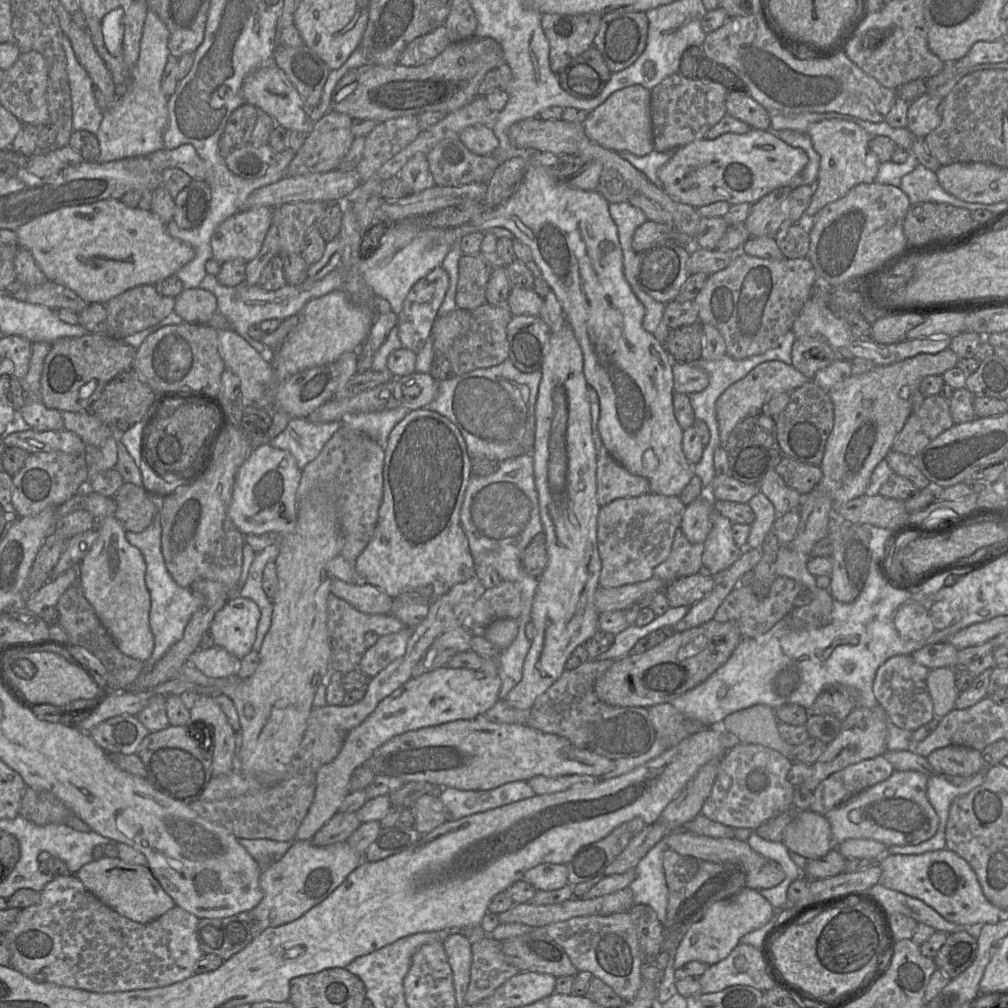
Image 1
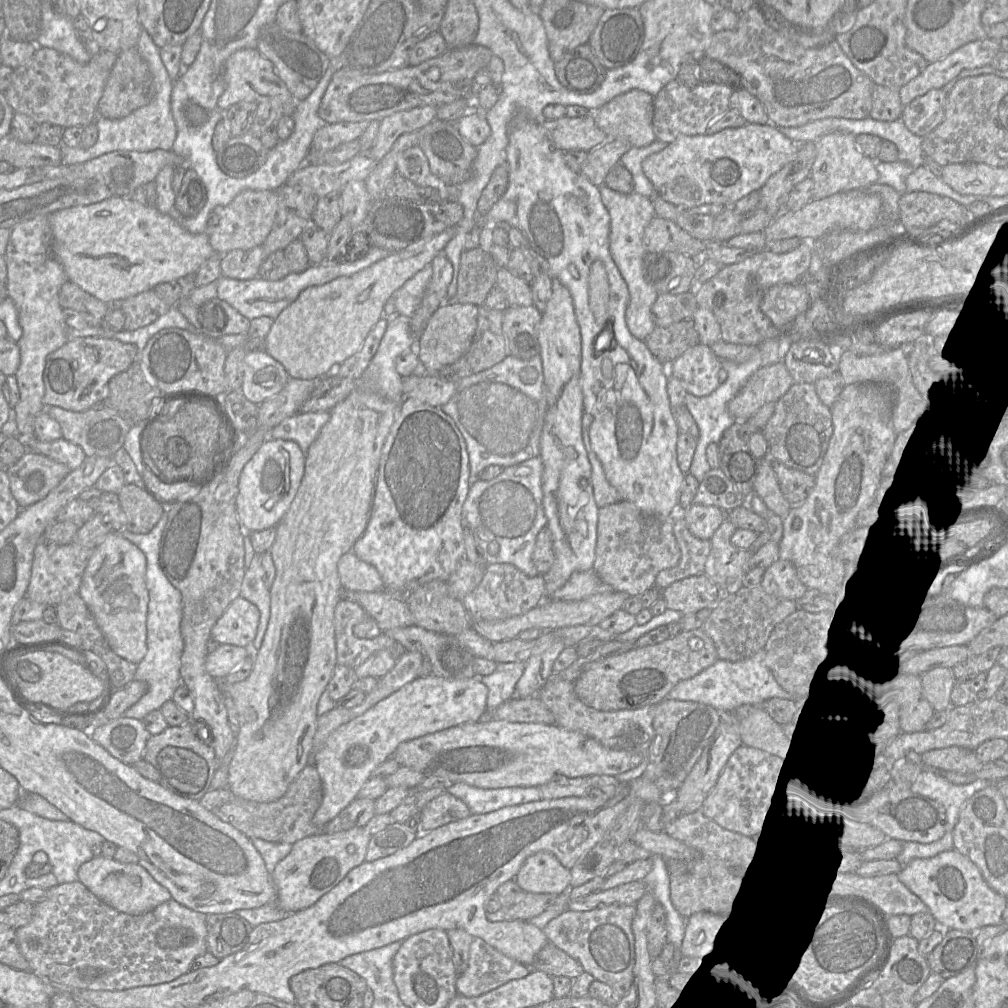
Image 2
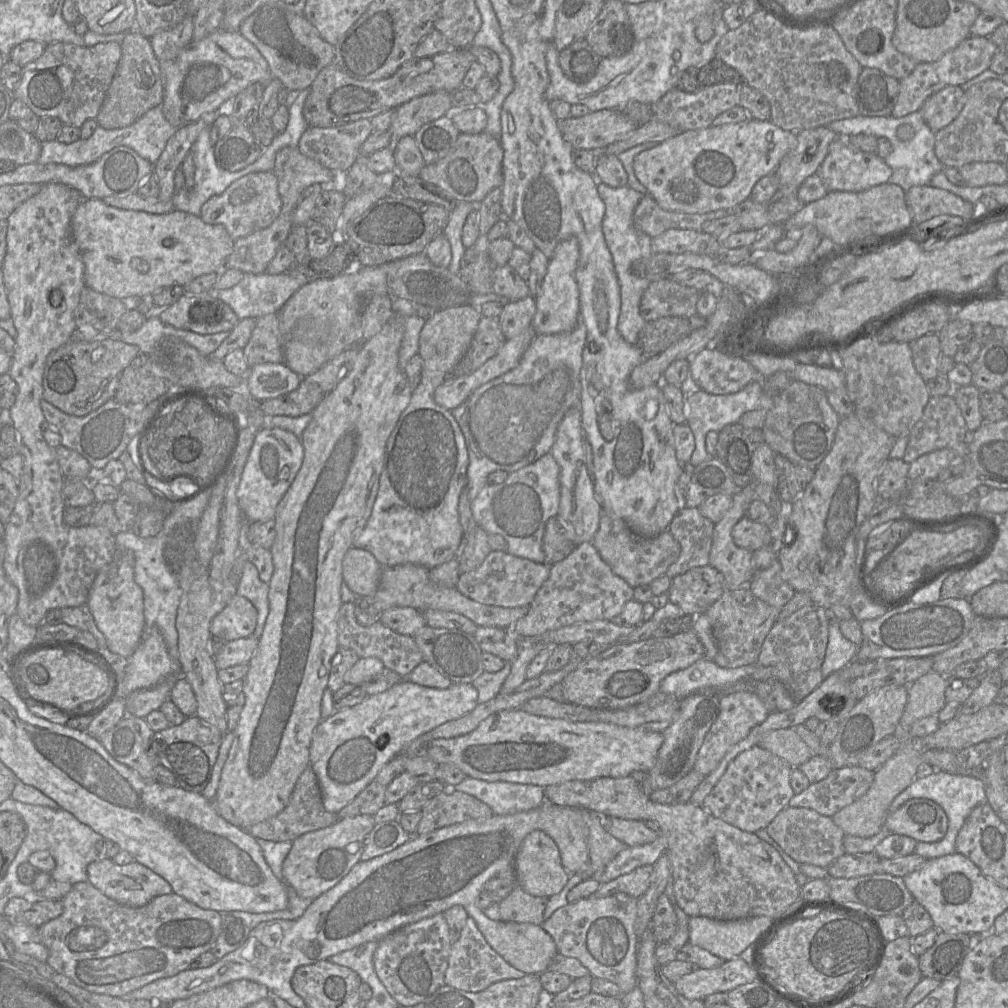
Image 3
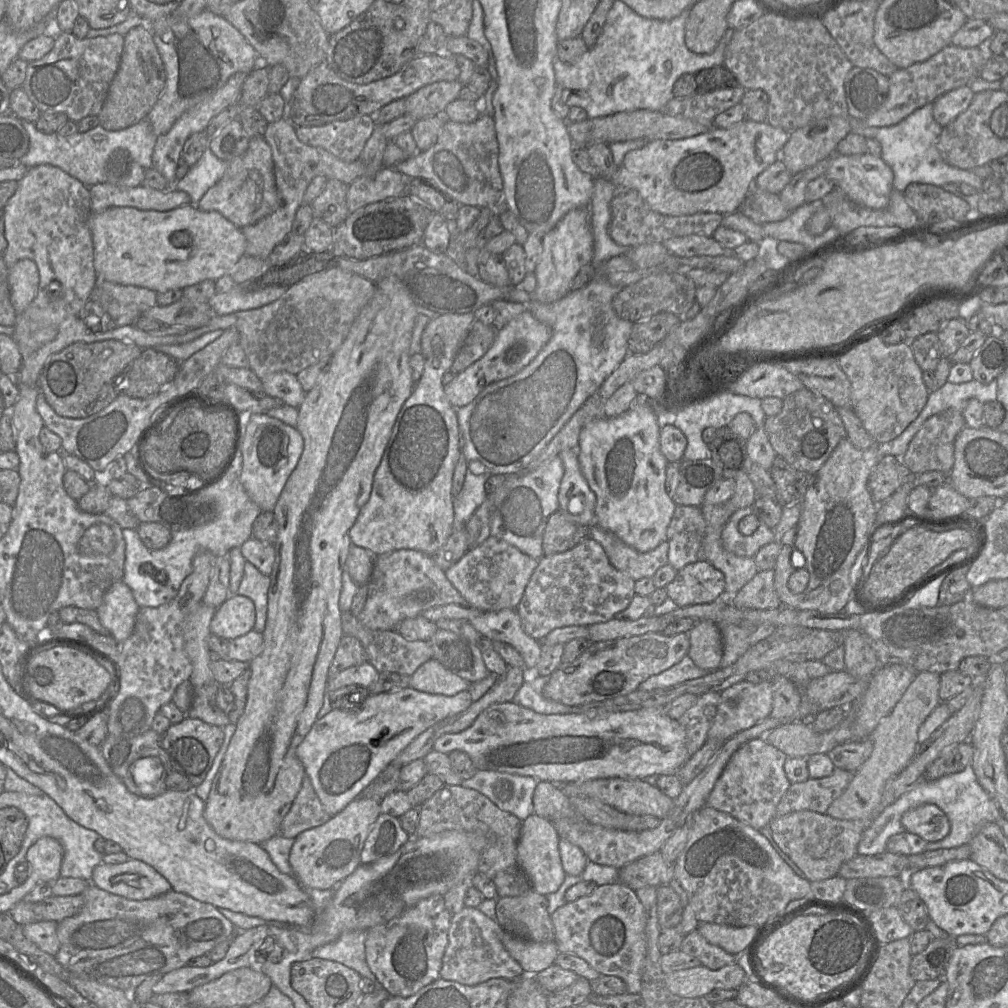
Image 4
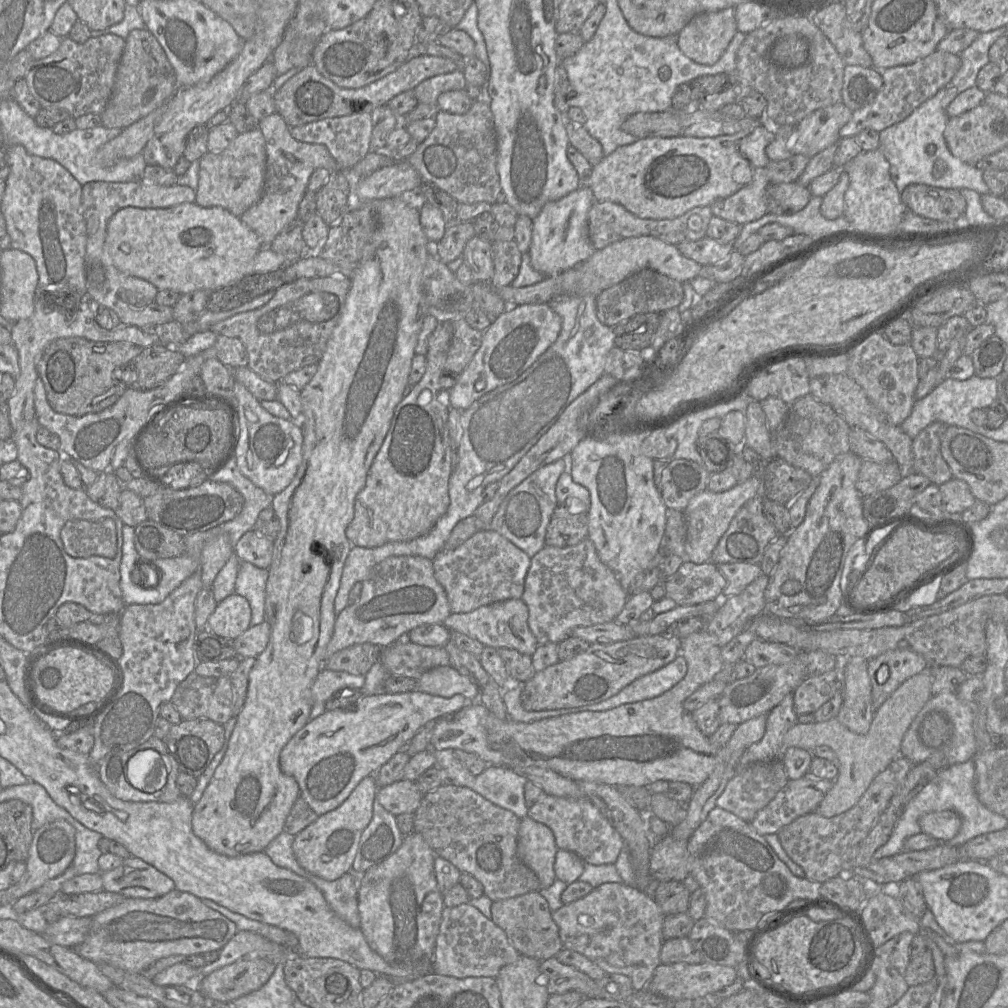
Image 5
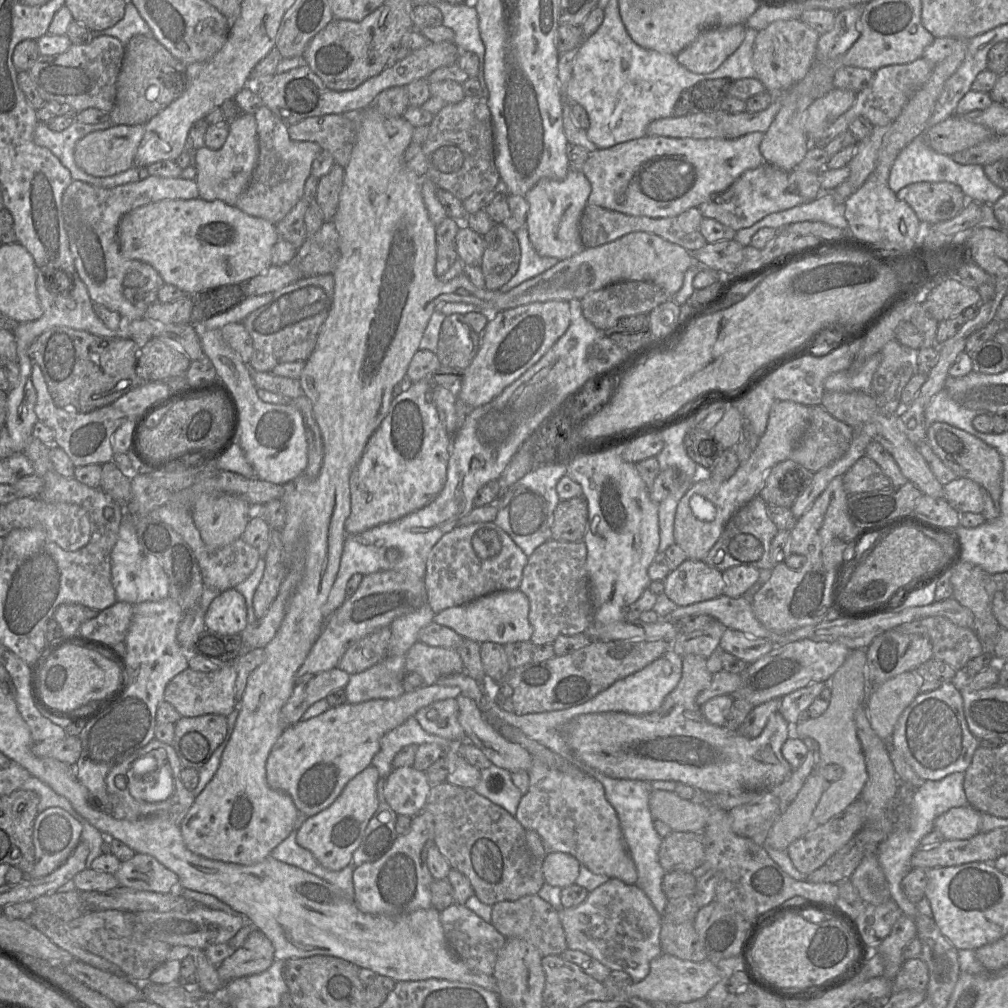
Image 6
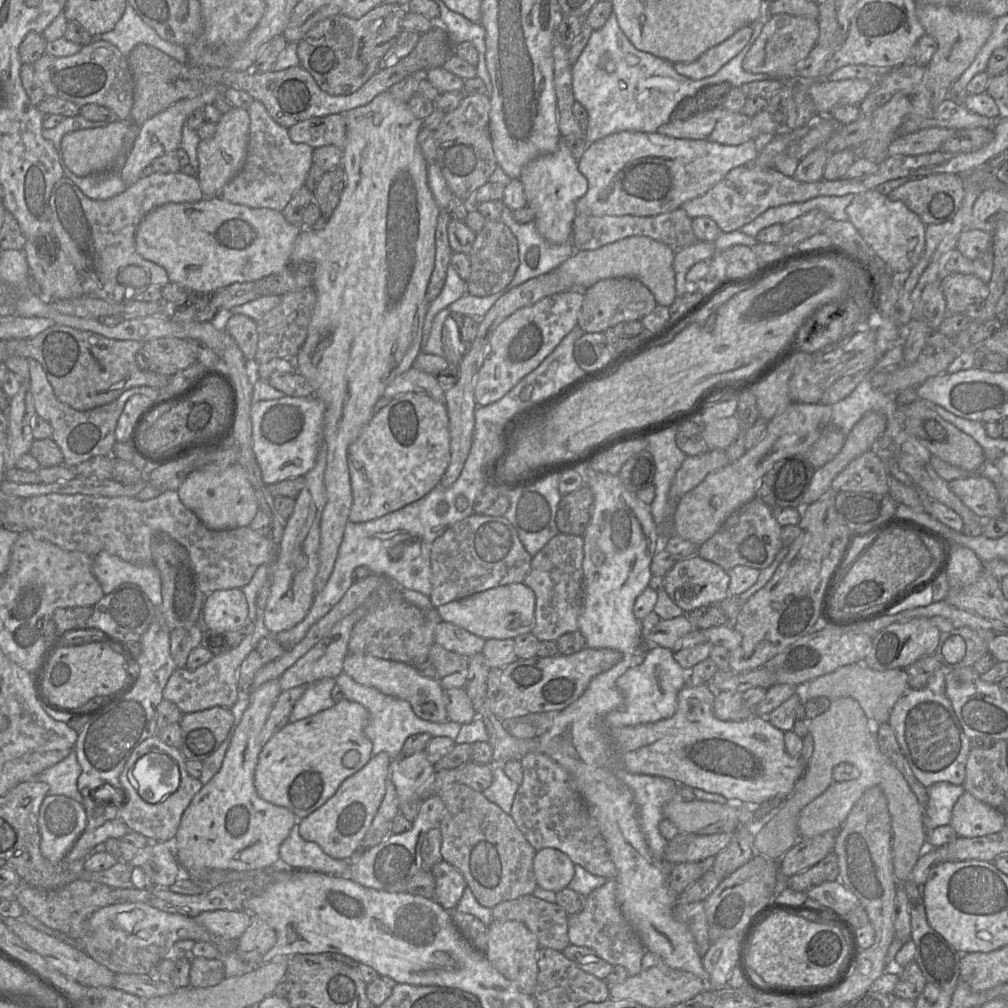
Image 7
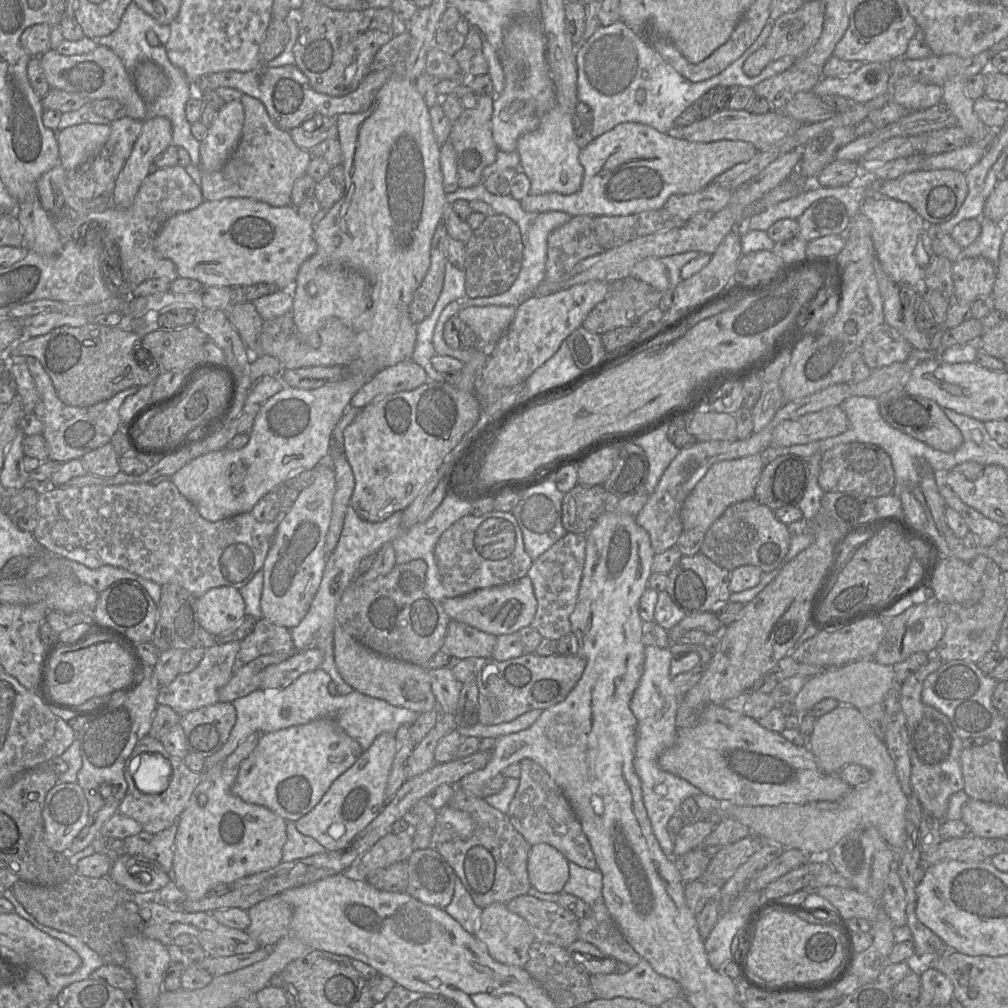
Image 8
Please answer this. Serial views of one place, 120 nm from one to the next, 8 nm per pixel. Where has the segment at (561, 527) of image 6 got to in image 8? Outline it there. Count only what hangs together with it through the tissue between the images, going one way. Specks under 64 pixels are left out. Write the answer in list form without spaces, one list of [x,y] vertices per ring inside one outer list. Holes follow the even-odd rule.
[[[579,485],[564,494],[562,526],[568,533],[586,535],[599,516],[613,506],[613,497],[602,485]]]

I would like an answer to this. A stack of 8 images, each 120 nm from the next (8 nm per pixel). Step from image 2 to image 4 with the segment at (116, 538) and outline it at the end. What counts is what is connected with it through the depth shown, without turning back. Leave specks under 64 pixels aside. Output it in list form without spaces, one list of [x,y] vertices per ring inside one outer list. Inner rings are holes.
[[[120,580],[108,589],[96,612],[101,624],[121,644],[132,634],[139,609],[131,589]]]

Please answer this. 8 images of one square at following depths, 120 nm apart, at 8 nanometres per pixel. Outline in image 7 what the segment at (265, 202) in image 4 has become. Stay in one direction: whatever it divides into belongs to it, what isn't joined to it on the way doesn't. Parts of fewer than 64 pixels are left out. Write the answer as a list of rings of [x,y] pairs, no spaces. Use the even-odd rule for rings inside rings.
[[[233,107],[221,116],[216,124],[214,136],[208,140],[200,140],[198,143],[198,181],[204,198],[219,197],[224,186],[242,169],[247,156],[249,127],[248,111]]]

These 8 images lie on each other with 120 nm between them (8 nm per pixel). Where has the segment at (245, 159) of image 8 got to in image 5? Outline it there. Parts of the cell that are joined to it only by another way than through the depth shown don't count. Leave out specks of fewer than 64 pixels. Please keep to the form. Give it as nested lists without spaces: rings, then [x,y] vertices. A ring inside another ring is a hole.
[[[278,112],[261,119],[259,128],[265,138],[266,147],[263,192],[258,202],[251,206],[240,219],[258,235],[263,247],[267,247],[286,225],[298,218],[299,204],[307,191],[312,173],[320,167],[330,172],[340,168],[325,145],[294,139],[290,133],[290,126]]]

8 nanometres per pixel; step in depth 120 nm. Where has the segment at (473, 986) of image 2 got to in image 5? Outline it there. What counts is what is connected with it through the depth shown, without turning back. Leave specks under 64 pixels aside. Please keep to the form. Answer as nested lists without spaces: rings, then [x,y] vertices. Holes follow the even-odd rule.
[[[469,903],[443,908],[431,972],[456,978],[496,978],[501,968],[519,957],[505,932]]]

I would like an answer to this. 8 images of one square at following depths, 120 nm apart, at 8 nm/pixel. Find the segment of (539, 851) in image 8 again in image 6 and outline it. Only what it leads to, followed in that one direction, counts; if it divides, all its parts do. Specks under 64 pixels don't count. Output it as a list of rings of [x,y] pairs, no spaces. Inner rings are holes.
[[[552,852],[543,858],[541,865],[545,883],[563,889],[575,883],[581,864],[570,854]]]

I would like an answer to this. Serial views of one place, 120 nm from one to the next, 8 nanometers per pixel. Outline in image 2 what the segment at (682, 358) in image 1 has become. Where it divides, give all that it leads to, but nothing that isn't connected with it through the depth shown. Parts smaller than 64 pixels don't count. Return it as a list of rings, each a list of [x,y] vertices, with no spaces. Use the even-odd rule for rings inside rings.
[[[684,319],[667,327],[656,326],[644,342],[663,365],[670,365],[687,349],[699,344],[700,338],[694,321]]]

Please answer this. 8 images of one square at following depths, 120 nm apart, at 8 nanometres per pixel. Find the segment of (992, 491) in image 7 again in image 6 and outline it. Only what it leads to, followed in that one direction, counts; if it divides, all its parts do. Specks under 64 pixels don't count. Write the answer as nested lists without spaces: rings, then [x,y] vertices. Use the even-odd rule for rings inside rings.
[[[957,478],[943,486],[945,499],[960,513],[982,513],[984,499],[980,486],[971,479]]]

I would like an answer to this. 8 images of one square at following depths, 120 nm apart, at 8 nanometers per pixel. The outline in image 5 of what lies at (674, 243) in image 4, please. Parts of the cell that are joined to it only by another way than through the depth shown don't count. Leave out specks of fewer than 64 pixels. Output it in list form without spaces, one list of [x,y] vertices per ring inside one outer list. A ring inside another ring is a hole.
[[[708,236],[695,241],[684,241],[676,246],[684,256],[701,265],[720,262],[727,258],[734,249],[732,244],[722,243]]]

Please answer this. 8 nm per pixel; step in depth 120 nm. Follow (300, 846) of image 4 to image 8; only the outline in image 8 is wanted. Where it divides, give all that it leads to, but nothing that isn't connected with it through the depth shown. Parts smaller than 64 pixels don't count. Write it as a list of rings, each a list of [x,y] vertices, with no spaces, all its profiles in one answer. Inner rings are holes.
[[[395,734],[378,735],[358,760],[332,783],[321,801],[295,822],[297,830],[314,838],[327,851],[340,851],[348,847],[385,806],[386,787],[395,754]]]

